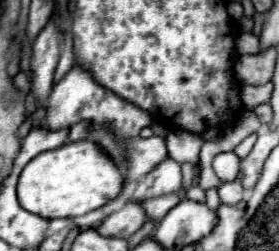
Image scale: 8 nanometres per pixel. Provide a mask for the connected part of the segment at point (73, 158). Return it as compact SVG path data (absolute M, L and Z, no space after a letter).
M93 140L67 142L61 148L35 156L21 172L19 204L43 218L75 218L97 210L119 196L125 176L119 164Z

